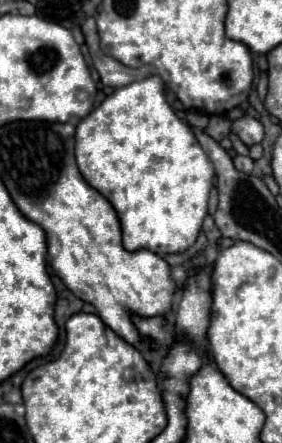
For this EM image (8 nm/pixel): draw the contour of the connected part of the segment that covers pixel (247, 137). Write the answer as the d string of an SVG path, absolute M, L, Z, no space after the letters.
M244 116L240 120L236 120L232 124L232 132L238 134L238 138L246 144L246 146L254 146L254 144L260 144L262 138L264 138L264 128L262 124L252 118L252 116Z

